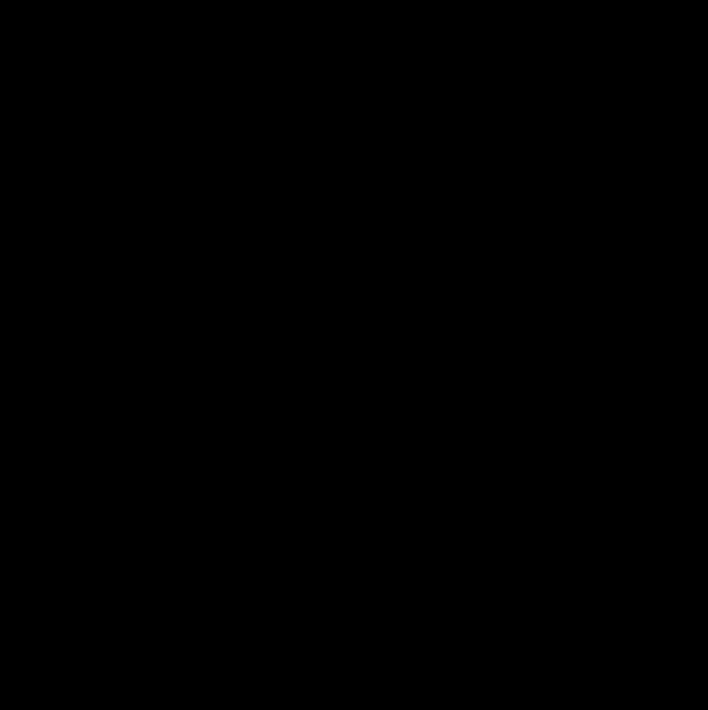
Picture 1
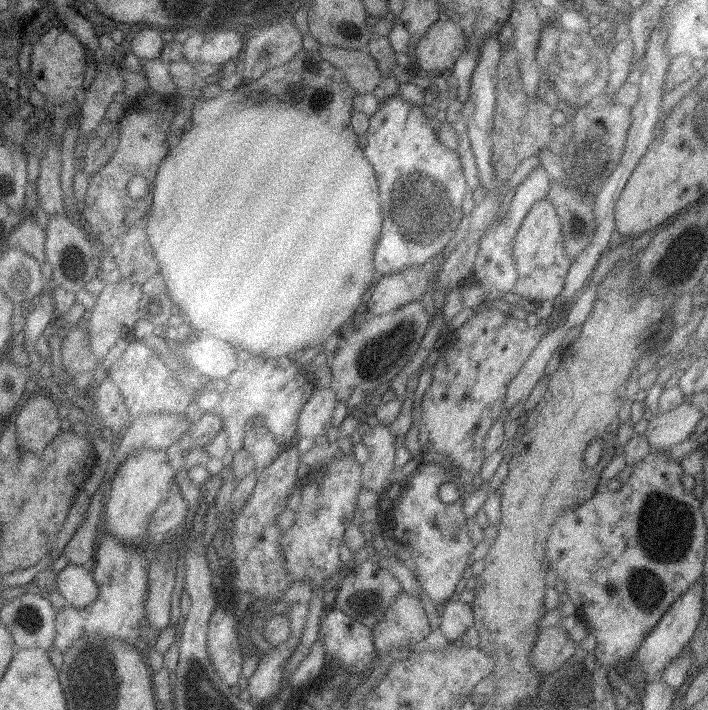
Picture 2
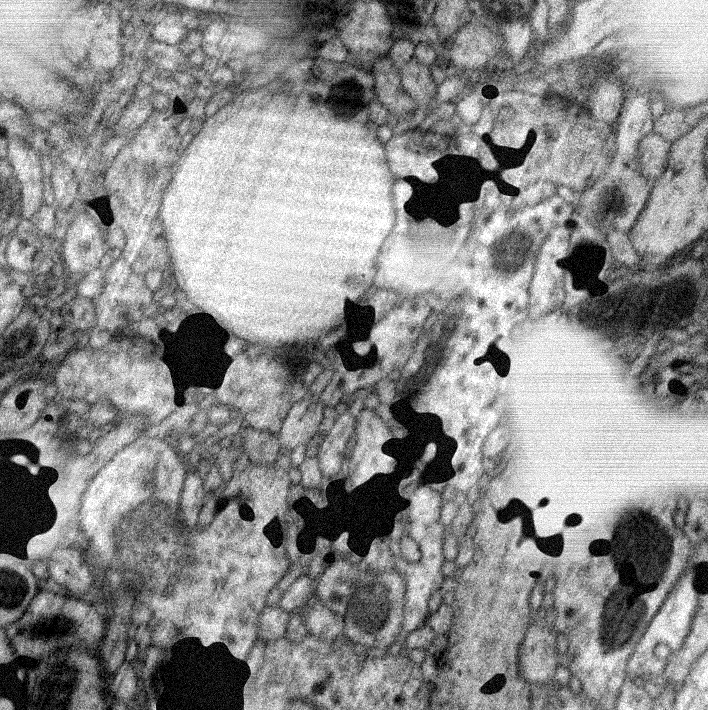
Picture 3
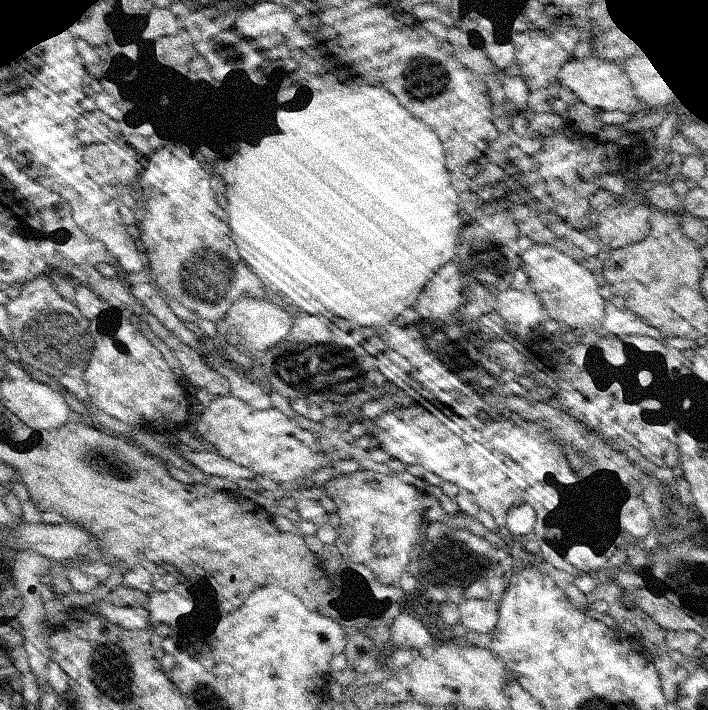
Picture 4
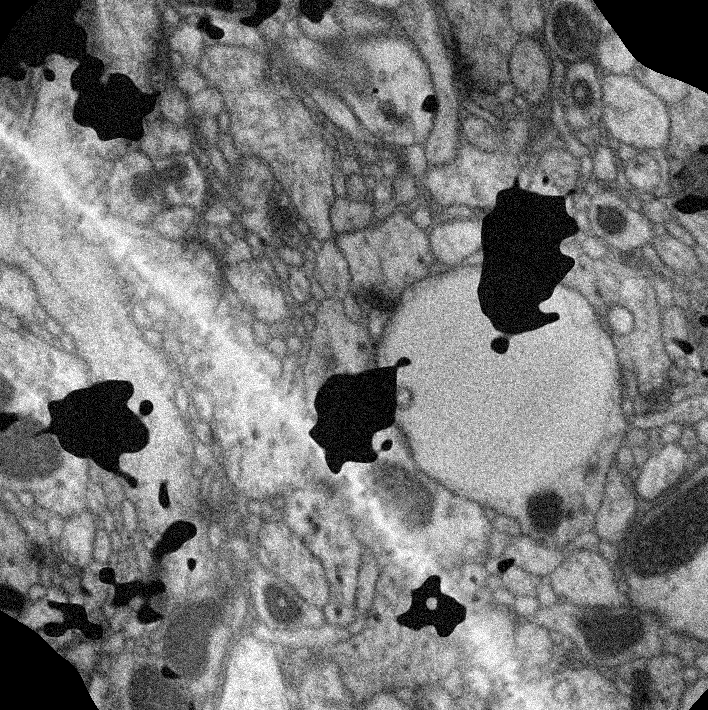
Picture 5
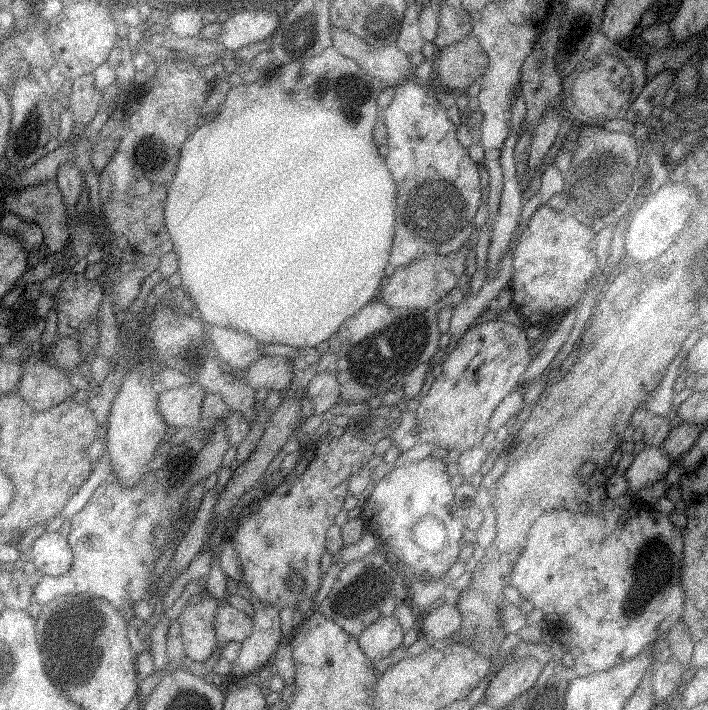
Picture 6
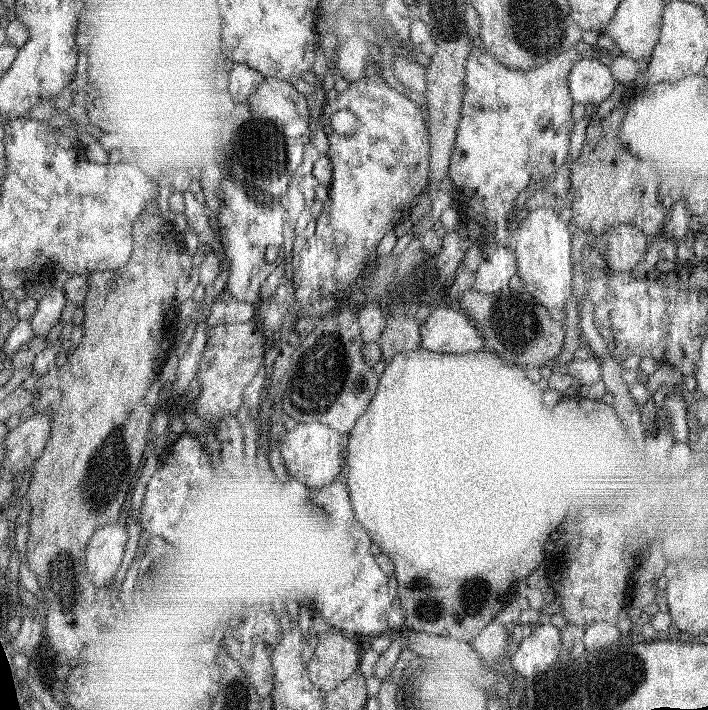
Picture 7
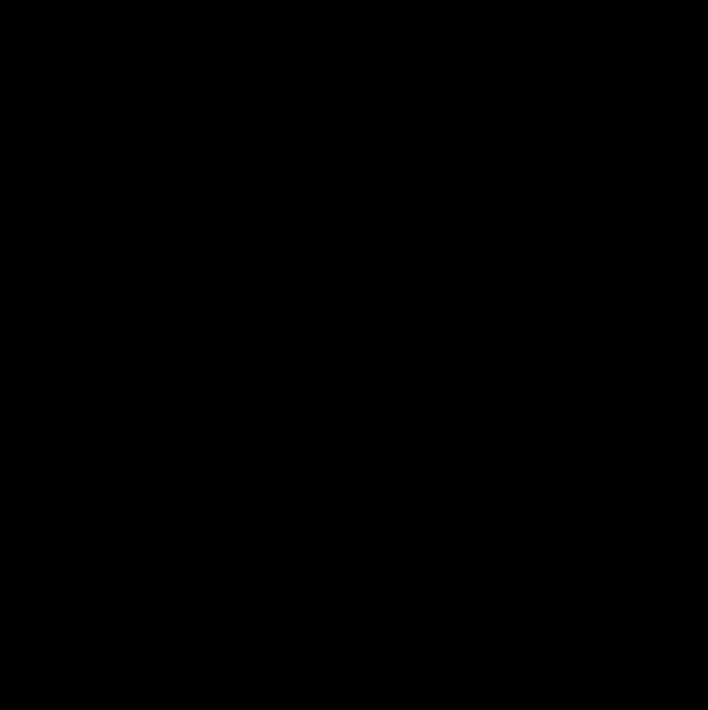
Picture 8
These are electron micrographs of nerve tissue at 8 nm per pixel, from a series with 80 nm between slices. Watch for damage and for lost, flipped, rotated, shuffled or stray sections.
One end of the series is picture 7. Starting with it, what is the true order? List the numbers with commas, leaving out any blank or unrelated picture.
7, 4, 6, 2, 5, 3

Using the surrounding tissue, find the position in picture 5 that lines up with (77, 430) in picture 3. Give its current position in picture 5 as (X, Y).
(475, 91)

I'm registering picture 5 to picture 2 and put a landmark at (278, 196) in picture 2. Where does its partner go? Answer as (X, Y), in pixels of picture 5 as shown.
(510, 412)

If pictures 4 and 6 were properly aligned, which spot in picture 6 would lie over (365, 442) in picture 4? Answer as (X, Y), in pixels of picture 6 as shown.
(389, 435)

